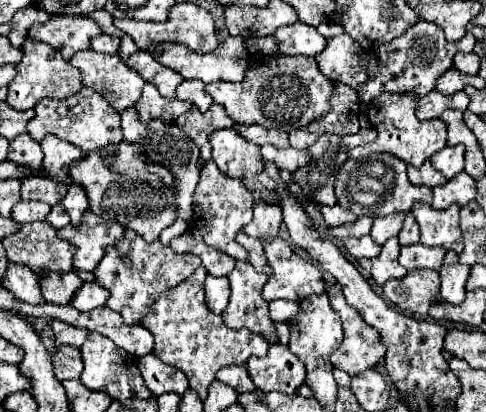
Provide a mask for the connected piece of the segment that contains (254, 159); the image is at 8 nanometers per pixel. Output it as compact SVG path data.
M220 129L210 133L212 159L218 169L234 179L242 179L244 173L262 173L264 161L260 147L244 141L234 129Z

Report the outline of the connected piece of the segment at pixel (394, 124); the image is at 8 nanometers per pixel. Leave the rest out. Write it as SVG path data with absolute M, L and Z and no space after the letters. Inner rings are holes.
M382 93L370 105L366 107L366 115L370 125L378 131L376 141L356 147L348 153L350 159L366 157L370 153L390 153L404 163L410 163L414 167L420 167L426 159L430 159L434 153L438 153L442 147L446 147L446 125L442 119L430 119L430 121L418 121L416 119L416 101L408 95L398 93Z

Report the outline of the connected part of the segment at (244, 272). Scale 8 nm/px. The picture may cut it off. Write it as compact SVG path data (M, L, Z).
M236 261L236 267L228 275L228 279L230 279L232 293L230 293L230 303L224 309L224 313L222 313L224 323L230 329L242 329L242 327L246 327L252 333L262 335L268 343L278 343L278 335L276 335L274 321L268 315L268 303L262 299L262 287L268 281L268 277L264 273L258 273L248 261Z

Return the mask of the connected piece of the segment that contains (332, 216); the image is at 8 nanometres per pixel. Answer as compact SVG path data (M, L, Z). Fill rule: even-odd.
M340 205L334 207L322 207L322 217L326 221L326 225L344 225L344 223L352 223L356 221L356 215L348 209L342 209Z

